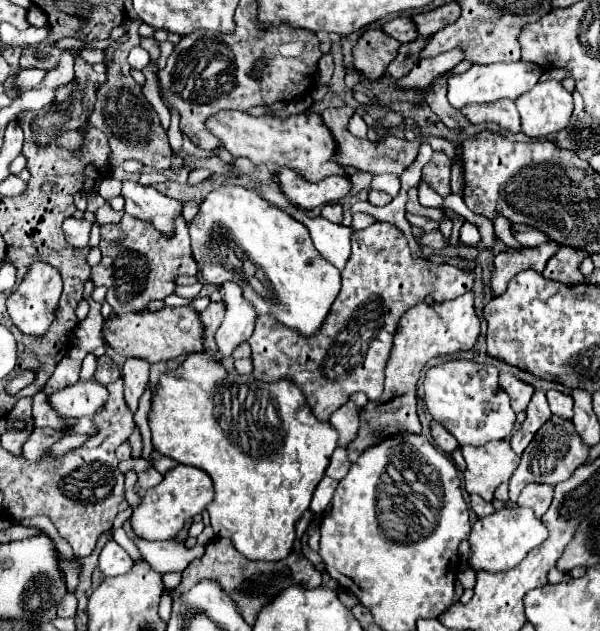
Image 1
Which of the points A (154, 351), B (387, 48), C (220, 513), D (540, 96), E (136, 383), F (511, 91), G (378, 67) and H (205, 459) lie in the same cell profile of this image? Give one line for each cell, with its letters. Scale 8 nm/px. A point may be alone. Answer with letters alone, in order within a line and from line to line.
A
B G
C H
D
E
F

